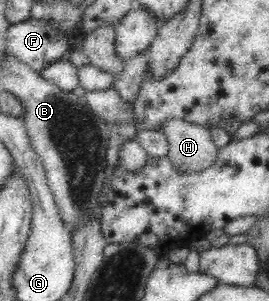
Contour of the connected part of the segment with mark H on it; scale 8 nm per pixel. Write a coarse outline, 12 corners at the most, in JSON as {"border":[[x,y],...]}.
{"border":[[169,119],[161,131],[175,170],[201,171],[219,147],[209,128]]}

